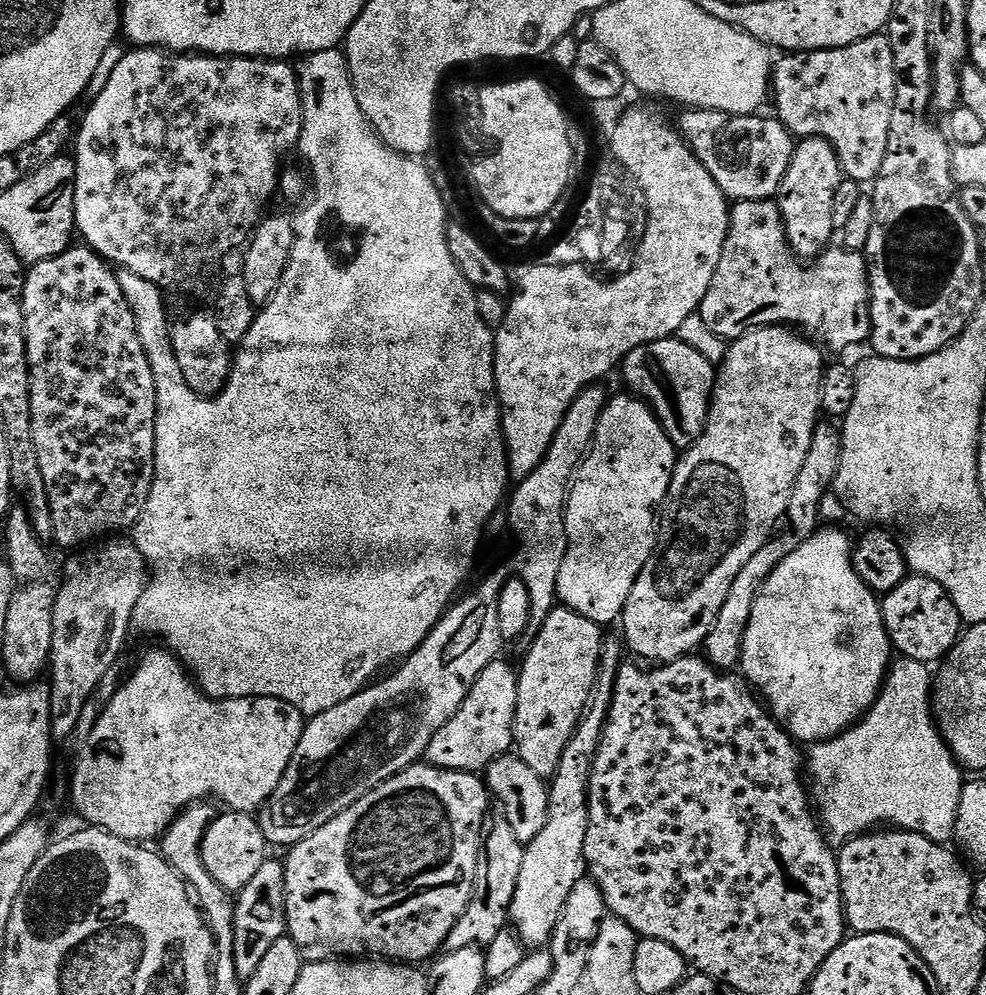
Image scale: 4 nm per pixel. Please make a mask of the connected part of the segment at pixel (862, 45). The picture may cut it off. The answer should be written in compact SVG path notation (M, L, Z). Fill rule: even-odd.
M887 35L871 36L841 48L827 48L817 52L793 52L784 54L775 61L771 95L776 96L776 112L780 123L796 138L817 136L829 140L840 159L849 181L864 184L875 181L888 153L890 142L890 118L894 114L896 97L896 75L894 54L890 50Z

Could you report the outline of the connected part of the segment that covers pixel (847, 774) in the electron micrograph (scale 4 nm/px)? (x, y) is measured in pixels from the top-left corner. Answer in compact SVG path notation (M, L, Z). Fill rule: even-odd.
M897 659L891 665L875 704L864 719L853 724L847 732L833 736L831 740L811 745L812 753L806 756L806 768L812 771L810 784L814 789L814 800L819 805L823 827L829 833L832 831L840 842L853 836L862 836L881 826L921 832L926 838L941 842L953 839L959 798L966 780L960 777L961 765L956 763L955 756L934 723L934 708L930 703L934 692L934 676L928 672L931 671L927 664L917 660Z

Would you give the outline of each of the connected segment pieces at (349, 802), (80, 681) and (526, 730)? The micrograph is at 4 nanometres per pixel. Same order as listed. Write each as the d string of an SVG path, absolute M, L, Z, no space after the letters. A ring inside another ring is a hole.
M503 575L492 576L478 585L465 600L457 599L436 623L432 633L395 669L397 672L389 680L381 679L373 683L364 691L354 694L354 698L334 706L334 710L326 710L326 714L318 714L305 723L298 750L294 750L294 758L266 808L268 821L265 819L262 827L269 845L291 846L302 842L314 834L314 830L326 826L326 822L342 814L342 810L354 806L354 802L374 791L391 776L405 772L427 753L430 738L438 734L445 722L454 718L482 670L486 670L486 666L501 655L498 598L504 581Z
M110 538L99 543L100 546L96 548L91 547L73 553L62 566L64 579L55 602L54 638L50 661L52 732L58 738L71 737L75 733L86 702L92 700L98 684L113 671L112 666L124 646L128 632L131 633L132 618L150 582L147 560L142 558L135 541L118 539L122 538Z
M557 606L535 633L533 640L536 641L524 665L519 665L514 748L534 774L545 778L556 775L570 738L590 707L605 642L600 632L601 625L590 622L590 618L582 618L582 614L574 610Z

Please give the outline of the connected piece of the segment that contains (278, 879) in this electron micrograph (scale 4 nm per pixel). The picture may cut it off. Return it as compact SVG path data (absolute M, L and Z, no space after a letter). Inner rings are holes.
M269 858L262 862L258 874L250 881L234 900L236 917L234 926L234 956L236 969L241 978L252 976L262 958L266 958L274 942L285 939L288 931L288 915L286 914L286 874L280 860Z

